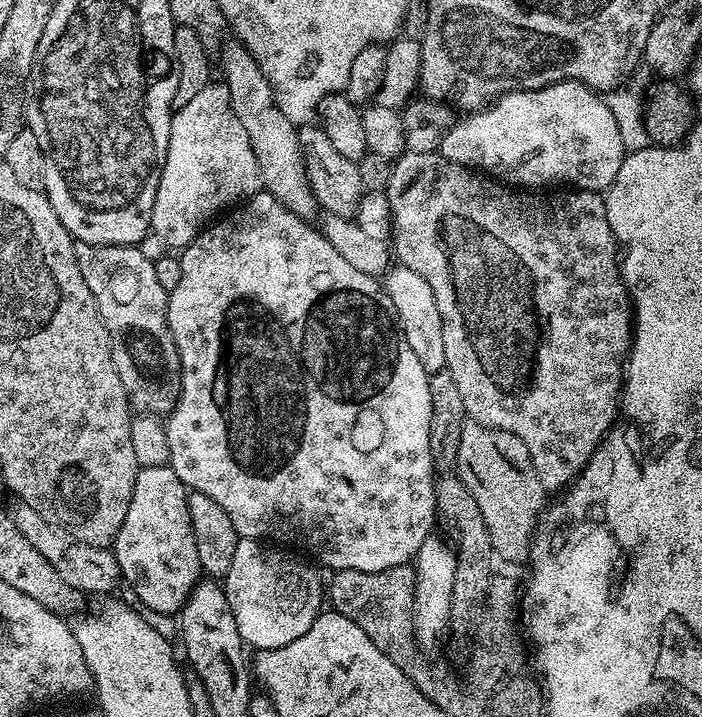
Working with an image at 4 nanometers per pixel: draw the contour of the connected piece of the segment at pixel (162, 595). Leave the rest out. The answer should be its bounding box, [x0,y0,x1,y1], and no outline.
[114,464,202,614]

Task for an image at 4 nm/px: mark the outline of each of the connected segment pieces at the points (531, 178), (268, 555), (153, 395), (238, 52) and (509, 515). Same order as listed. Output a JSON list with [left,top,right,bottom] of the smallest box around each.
[[442,80,622,193],[222,538,322,649],[76,243,180,418],[219,38,320,219],[455,419,546,564]]

